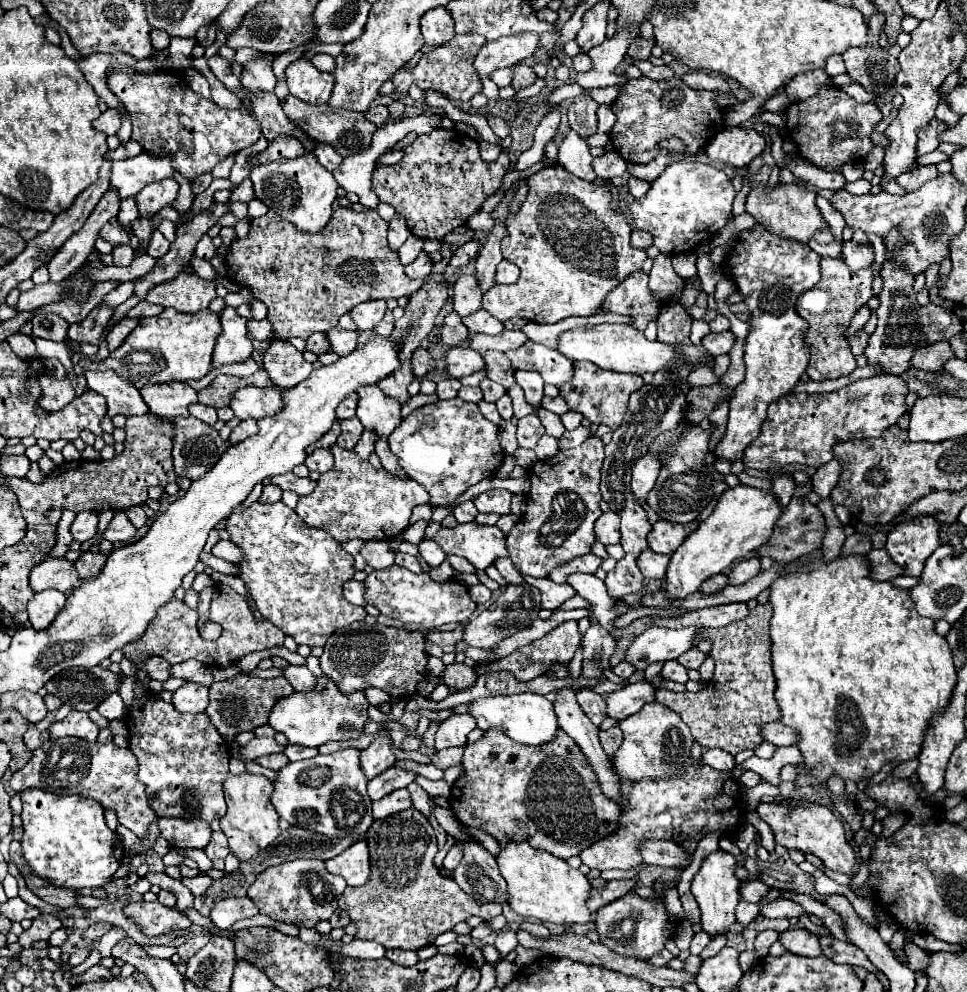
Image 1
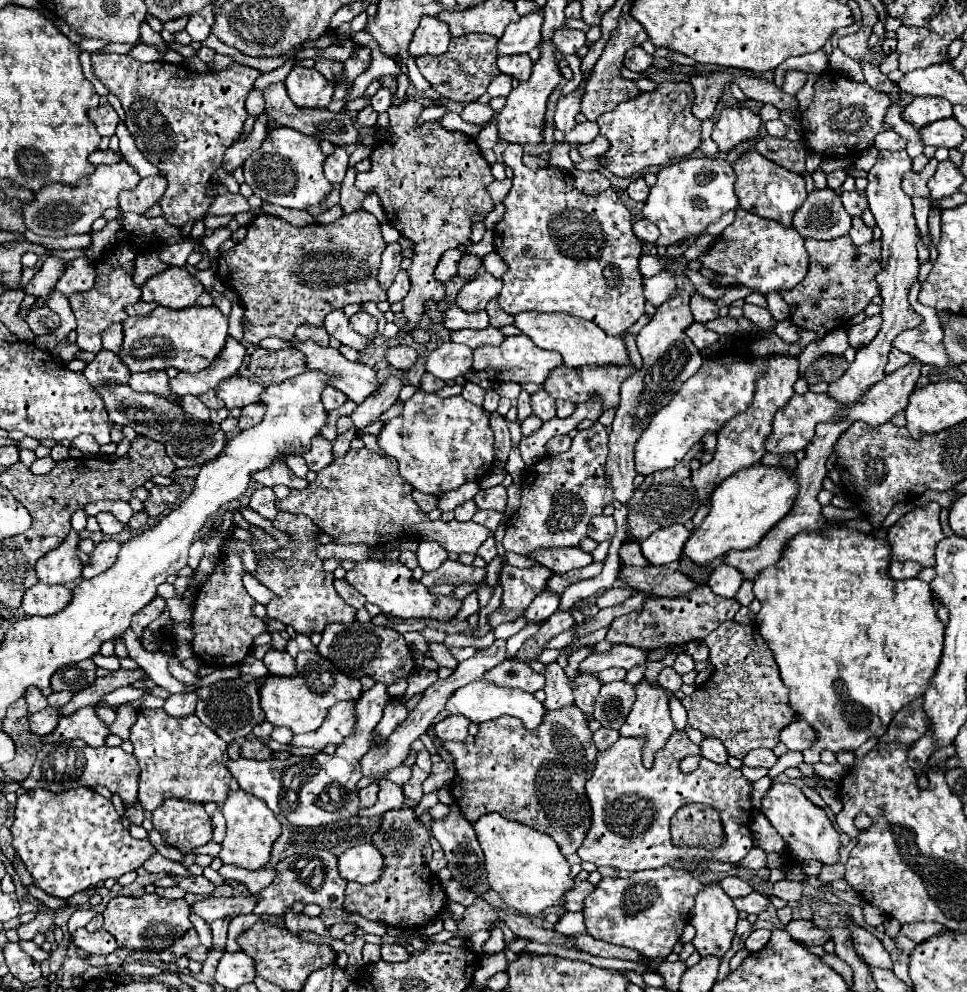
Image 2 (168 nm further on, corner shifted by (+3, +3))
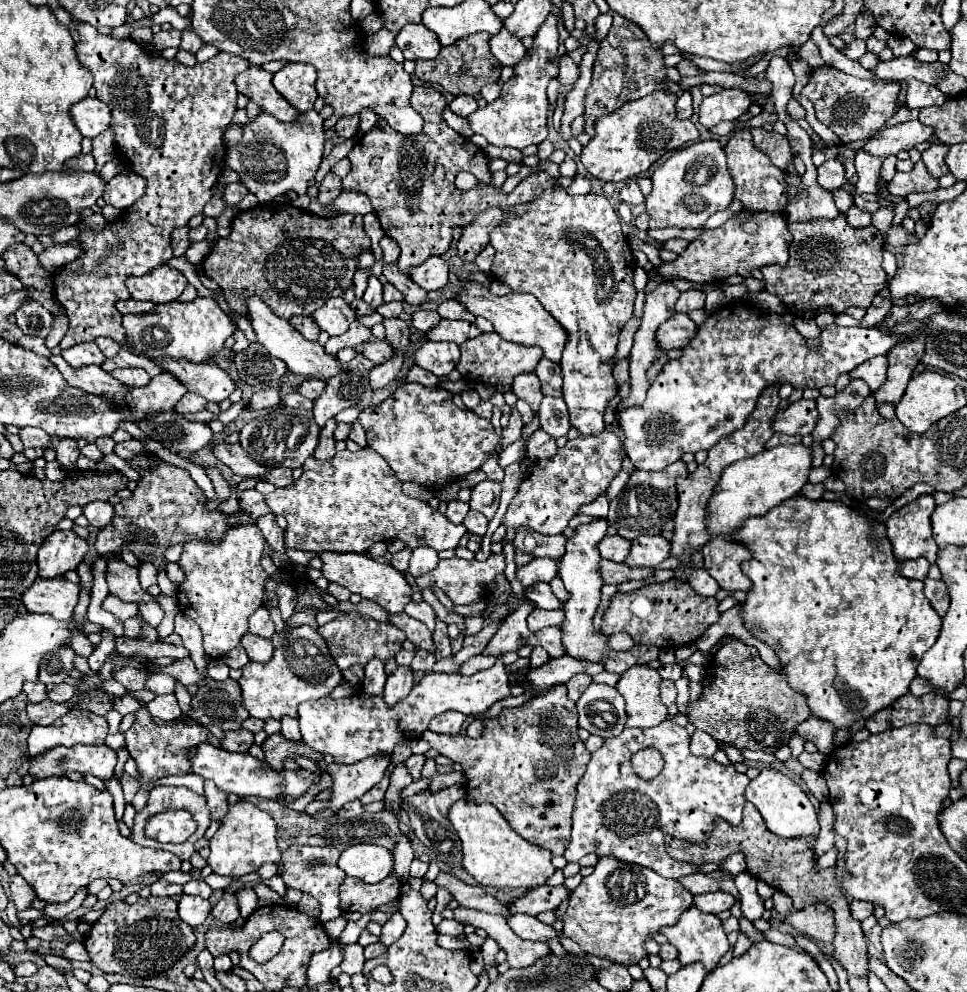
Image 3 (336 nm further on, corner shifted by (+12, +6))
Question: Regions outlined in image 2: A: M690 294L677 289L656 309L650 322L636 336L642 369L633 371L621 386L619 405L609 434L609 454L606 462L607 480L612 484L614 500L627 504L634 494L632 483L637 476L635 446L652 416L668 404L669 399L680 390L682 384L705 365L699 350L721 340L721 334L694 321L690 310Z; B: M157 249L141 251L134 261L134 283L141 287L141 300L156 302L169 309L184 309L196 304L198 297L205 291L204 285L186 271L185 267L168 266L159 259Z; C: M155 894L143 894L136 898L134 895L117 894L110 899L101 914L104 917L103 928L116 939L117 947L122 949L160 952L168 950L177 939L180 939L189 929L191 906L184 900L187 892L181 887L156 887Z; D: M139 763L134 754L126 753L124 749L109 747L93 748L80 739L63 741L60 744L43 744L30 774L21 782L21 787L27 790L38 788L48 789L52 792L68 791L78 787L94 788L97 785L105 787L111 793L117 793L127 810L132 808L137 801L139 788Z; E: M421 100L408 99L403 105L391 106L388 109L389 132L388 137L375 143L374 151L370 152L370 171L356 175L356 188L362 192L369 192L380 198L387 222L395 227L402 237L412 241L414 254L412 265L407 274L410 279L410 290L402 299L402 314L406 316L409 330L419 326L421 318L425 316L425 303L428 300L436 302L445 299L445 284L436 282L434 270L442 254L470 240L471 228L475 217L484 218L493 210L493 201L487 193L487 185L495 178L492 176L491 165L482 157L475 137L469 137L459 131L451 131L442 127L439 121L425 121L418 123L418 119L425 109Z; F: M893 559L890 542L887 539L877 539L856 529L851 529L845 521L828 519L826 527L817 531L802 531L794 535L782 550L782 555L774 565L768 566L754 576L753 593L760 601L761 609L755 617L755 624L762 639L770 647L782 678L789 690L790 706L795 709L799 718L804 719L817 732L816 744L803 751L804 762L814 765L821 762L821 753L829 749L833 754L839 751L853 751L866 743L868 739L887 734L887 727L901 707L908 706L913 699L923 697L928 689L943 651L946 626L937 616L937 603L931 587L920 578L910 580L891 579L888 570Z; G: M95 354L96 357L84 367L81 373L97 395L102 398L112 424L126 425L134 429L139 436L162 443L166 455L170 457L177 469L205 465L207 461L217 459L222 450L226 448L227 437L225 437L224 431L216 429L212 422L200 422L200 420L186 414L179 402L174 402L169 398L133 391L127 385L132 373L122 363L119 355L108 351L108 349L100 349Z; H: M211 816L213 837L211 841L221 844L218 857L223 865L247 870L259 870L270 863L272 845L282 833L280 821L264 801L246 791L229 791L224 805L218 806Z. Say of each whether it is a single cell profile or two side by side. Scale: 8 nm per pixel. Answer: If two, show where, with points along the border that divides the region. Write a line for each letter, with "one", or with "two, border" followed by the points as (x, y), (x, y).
A: two, border (695, 322), (692, 322), (683, 332), (698, 350)
B: two, border (168, 267), (150, 276), (141, 287)
C: two, border (154, 894), (164, 898), (183, 898)
D: one
E: one
F: one
G: two, border (126, 384), (108, 382), (100, 383), (93, 387)
H: two, border (221, 806), (220, 809), (226, 824), (226, 832), (221, 844)

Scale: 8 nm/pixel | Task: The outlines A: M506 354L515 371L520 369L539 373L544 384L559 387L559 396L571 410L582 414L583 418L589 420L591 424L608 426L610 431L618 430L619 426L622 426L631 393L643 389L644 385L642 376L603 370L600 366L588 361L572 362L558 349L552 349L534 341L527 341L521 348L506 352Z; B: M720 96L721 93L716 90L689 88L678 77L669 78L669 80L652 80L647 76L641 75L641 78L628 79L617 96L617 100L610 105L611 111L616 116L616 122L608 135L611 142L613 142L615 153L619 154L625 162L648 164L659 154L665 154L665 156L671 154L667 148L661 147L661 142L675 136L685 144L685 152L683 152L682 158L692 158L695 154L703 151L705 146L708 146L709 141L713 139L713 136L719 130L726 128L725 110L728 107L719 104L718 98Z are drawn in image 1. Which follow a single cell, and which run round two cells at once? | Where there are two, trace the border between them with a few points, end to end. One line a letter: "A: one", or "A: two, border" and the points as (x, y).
A: two, border (573, 362), (574, 371), (572, 376), (559, 387)
B: one

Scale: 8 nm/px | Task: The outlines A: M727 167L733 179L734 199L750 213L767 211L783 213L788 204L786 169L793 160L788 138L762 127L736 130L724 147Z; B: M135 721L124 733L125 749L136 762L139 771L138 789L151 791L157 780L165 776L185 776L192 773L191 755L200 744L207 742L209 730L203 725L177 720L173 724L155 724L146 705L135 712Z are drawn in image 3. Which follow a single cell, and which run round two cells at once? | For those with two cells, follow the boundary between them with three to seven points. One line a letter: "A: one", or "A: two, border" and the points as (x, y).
A: two, border (750, 129), (751, 142), (780, 169), (785, 171)
B: one

